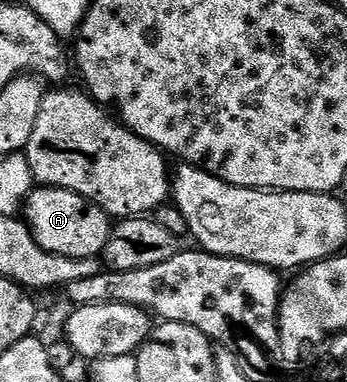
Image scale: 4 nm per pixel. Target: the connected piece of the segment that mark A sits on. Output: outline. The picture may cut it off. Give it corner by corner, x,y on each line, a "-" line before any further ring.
38,185
32,189
23,205
23,218
33,238
43,249
72,258
97,258
104,255
109,233
114,227
103,208
58,186

